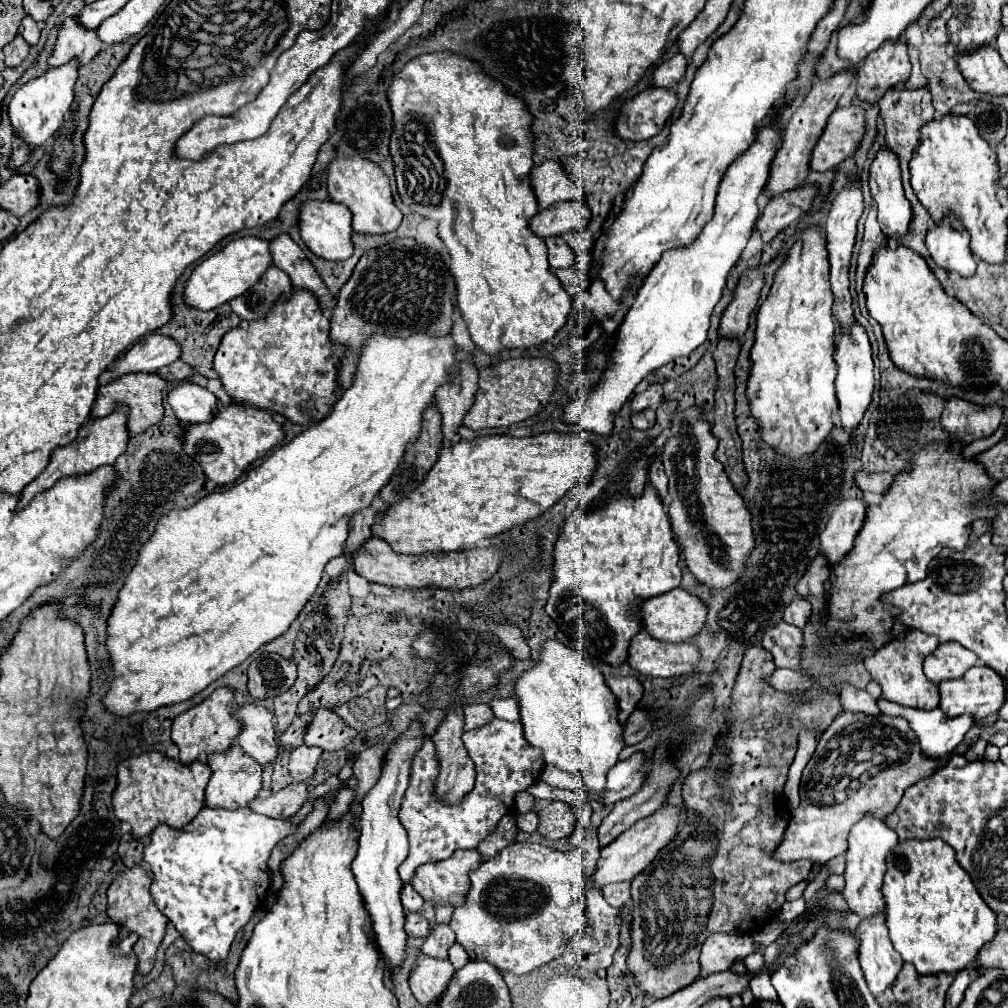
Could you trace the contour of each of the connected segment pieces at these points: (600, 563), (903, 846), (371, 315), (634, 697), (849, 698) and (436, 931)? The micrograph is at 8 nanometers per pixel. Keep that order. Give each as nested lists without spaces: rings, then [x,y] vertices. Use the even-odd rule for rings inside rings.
[[[646,485],[642,497],[628,497],[612,487],[608,491],[606,505],[600,511],[588,511],[586,507],[576,509],[564,521],[562,535],[554,549],[554,559],[556,579],[550,587],[546,613],[578,651],[584,655],[594,655],[614,669],[626,663],[632,637],[644,631],[640,619],[642,603],[648,597],[676,589],[682,581],[682,569],[678,567],[680,553],[672,535],[668,511],[650,485]]]
[[[926,839],[926,841],[904,841],[888,855],[888,869],[884,875],[884,901],[886,901],[886,925],[890,931],[890,941],[894,949],[902,955],[906,963],[912,963],[920,975],[940,975],[966,969],[976,961],[980,947],[994,939],[998,931],[996,913],[988,911],[984,899],[976,891],[972,879],[966,871],[956,863],[954,851],[942,839]]]
[[[394,239],[384,247],[364,253],[358,265],[354,267],[352,277],[342,287],[330,319],[332,343],[346,347],[344,357],[338,363],[338,391],[346,391],[350,387],[352,375],[356,371],[358,355],[360,355],[360,345],[368,335],[372,333],[412,335],[418,331],[432,331],[434,335],[446,335],[452,329],[454,291],[456,291],[456,285],[448,267],[444,265],[444,259],[428,247],[420,247],[414,239]]]
[[[612,677],[606,681],[612,689],[618,705],[618,721],[624,723],[636,709],[638,701],[642,699],[642,685],[636,677]]]
[[[842,683],[842,691],[846,693],[846,697],[840,697],[840,699],[842,699],[842,707],[846,711],[860,711],[860,713],[868,713],[868,715],[880,713],[876,701],[864,689],[858,689],[850,683]]]
[[[436,925],[426,937],[422,951],[432,959],[448,959],[448,949],[454,945],[454,933],[448,925]]]

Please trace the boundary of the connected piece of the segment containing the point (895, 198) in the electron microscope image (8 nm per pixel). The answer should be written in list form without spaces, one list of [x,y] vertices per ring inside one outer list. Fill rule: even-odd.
[[[890,149],[878,151],[870,167],[870,191],[878,205],[878,223],[884,235],[902,241],[908,235],[912,209],[904,197],[898,157]]]

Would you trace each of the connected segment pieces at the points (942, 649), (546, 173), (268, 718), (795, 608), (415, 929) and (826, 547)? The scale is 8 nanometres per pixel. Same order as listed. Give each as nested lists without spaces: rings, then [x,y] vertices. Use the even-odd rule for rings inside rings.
[[[944,643],[938,645],[934,653],[930,653],[924,661],[924,673],[930,683],[940,683],[944,679],[962,677],[970,667],[978,663],[978,657],[962,647],[960,643]]]
[[[544,161],[540,167],[534,167],[530,173],[530,183],[538,199],[538,209],[546,209],[558,201],[584,199],[582,187],[562,171],[558,161]]]
[[[244,703],[236,713],[236,719],[244,723],[244,729],[238,737],[238,745],[258,763],[272,763],[280,753],[274,731],[274,715],[266,707]]]
[[[796,597],[784,611],[784,621],[786,623],[792,623],[796,625],[798,629],[804,629],[808,619],[812,615],[812,607],[808,603],[808,599],[802,599],[802,597]]]
[[[410,913],[406,915],[406,923],[404,923],[404,931],[412,937],[426,937],[428,935],[428,921],[420,915],[420,913]]]
[[[848,499],[832,513],[826,529],[820,535],[820,553],[828,559],[828,567],[840,563],[852,551],[856,535],[864,525],[866,505],[862,499]]]

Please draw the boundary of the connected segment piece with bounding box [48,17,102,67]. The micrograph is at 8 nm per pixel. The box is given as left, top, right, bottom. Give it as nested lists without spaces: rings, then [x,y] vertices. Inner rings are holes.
[[[66,17],[62,29],[58,31],[58,41],[52,57],[48,59],[50,67],[68,63],[72,57],[80,59],[80,65],[86,65],[102,49],[102,43],[96,39],[96,31],[84,31],[76,17]]]

